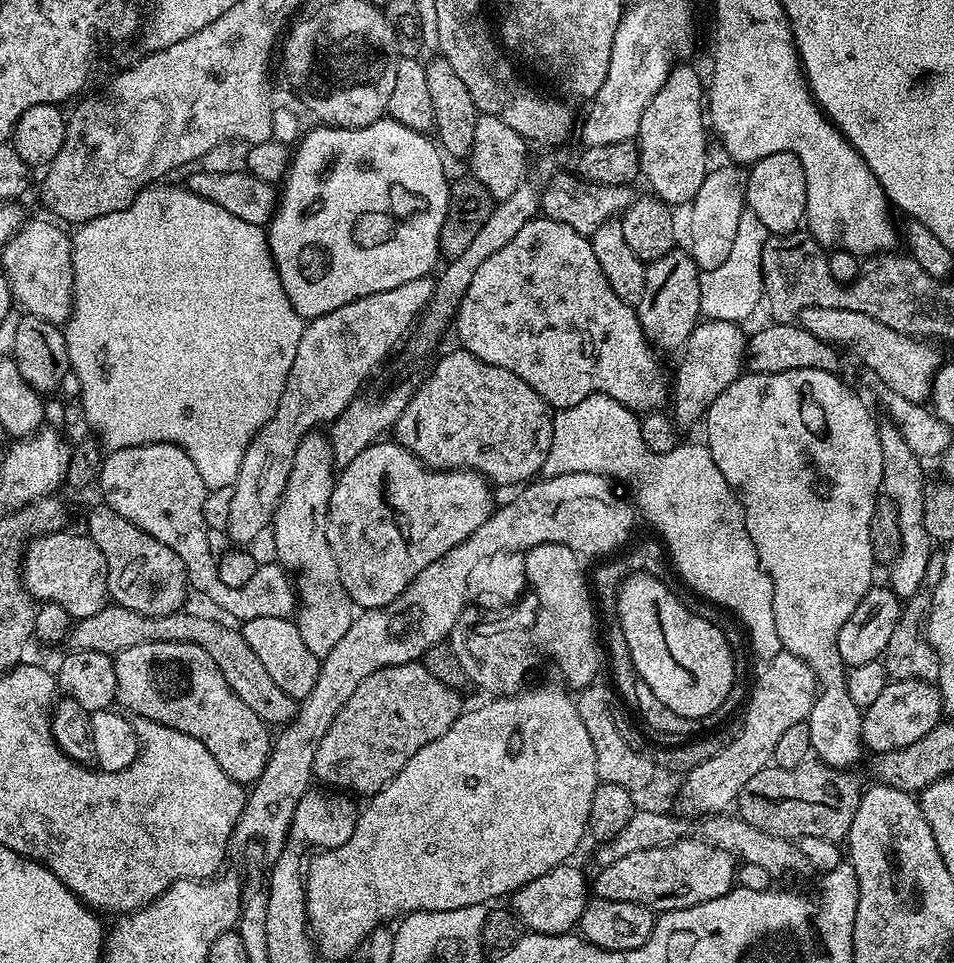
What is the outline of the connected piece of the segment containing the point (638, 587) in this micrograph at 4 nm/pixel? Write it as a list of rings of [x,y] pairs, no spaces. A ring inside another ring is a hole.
[[[630,575],[621,581],[617,590],[615,620],[622,628],[622,634],[633,659],[635,675],[654,690],[655,696],[665,706],[670,706],[674,714],[682,714],[686,718],[698,718],[713,714],[726,701],[731,686],[738,680],[734,651],[727,644],[723,630],[692,614],[682,606],[677,593],[669,585],[658,578],[647,575]]]

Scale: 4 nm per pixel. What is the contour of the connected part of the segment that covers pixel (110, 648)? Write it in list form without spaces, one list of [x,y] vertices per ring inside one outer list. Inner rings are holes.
[[[112,602],[98,610],[98,614],[76,620],[72,631],[68,633],[67,643],[72,644],[71,647],[78,652],[97,652],[111,657],[122,650],[130,650],[130,646],[142,646],[146,642],[197,644],[202,646],[202,650],[206,650],[206,654],[210,654],[210,658],[214,658],[214,666],[222,670],[222,678],[226,678],[230,690],[234,690],[234,694],[238,694],[238,698],[242,698],[242,702],[246,702],[246,706],[250,706],[250,710],[254,710],[254,714],[258,714],[264,724],[288,725],[296,717],[298,701],[286,694],[286,690],[282,690],[282,686],[278,686],[278,682],[274,682],[270,674],[266,674],[258,654],[250,650],[250,642],[246,642],[239,627],[223,619],[211,620],[208,616],[195,616],[188,611],[171,612],[165,616],[147,616],[138,610],[123,608]]]

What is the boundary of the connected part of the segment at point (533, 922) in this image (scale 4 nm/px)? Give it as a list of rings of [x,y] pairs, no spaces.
[[[565,862],[560,867],[542,874],[542,878],[534,878],[534,882],[526,882],[510,897],[511,911],[516,913],[521,925],[528,932],[540,932],[543,936],[563,936],[577,927],[590,903],[590,884],[571,863]]]

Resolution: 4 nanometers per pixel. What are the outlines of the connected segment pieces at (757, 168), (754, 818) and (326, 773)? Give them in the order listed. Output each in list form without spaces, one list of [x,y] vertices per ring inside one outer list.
[[[790,151],[767,155],[749,167],[745,205],[762,222],[769,235],[785,236],[797,231],[804,220],[806,180],[802,162]]]
[[[809,758],[793,768],[769,766],[754,774],[754,778],[750,778],[746,786],[742,786],[734,808],[738,816],[750,826],[780,839],[796,842],[802,836],[809,836],[810,838],[830,838],[840,842],[847,837],[850,822],[854,822],[854,814],[860,805],[862,784],[859,784],[851,776],[852,774],[848,770],[831,768],[816,758]]]
[[[420,662],[370,674],[330,722],[330,730],[326,730],[326,738],[314,754],[313,777],[321,785],[345,794],[375,796],[422,746],[430,746],[434,738],[442,738],[454,726],[462,711],[460,695],[457,689],[438,682]]]

